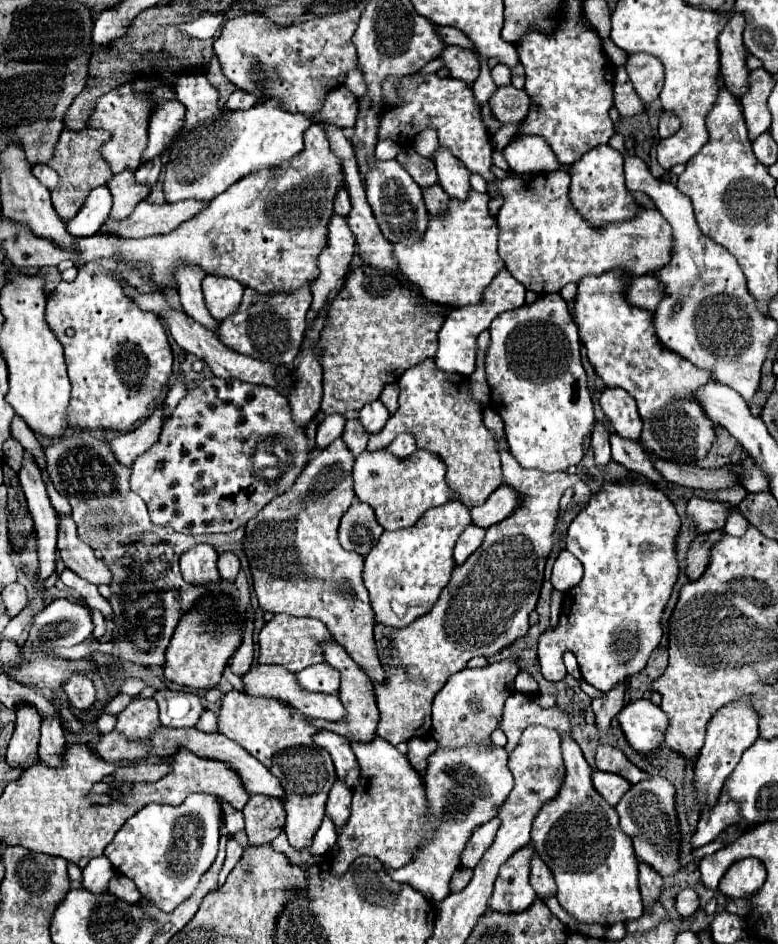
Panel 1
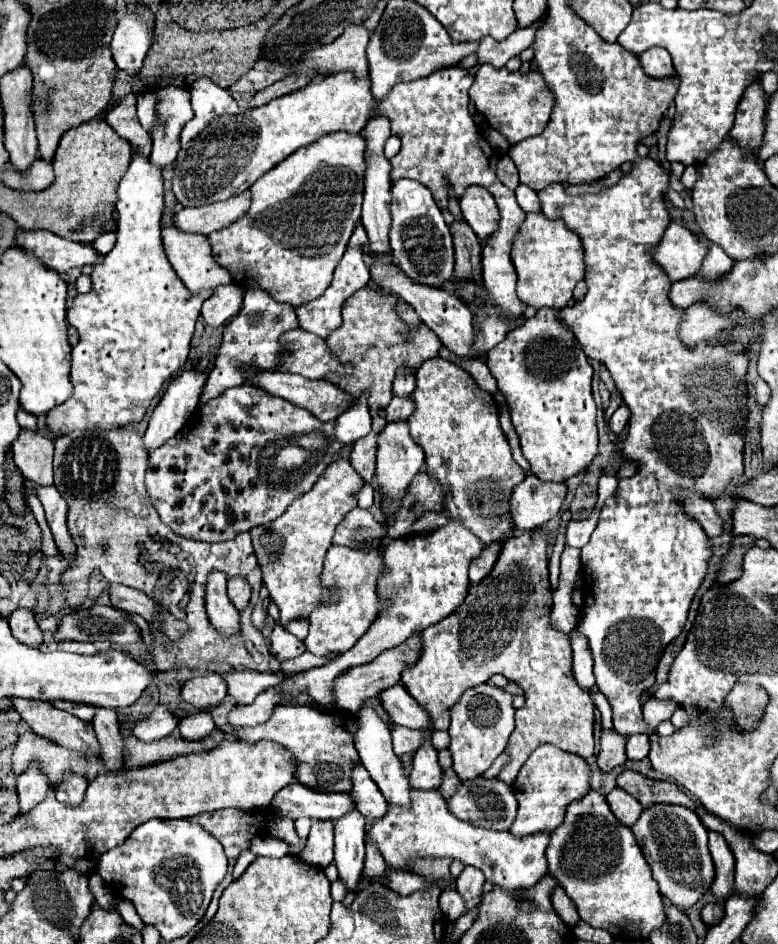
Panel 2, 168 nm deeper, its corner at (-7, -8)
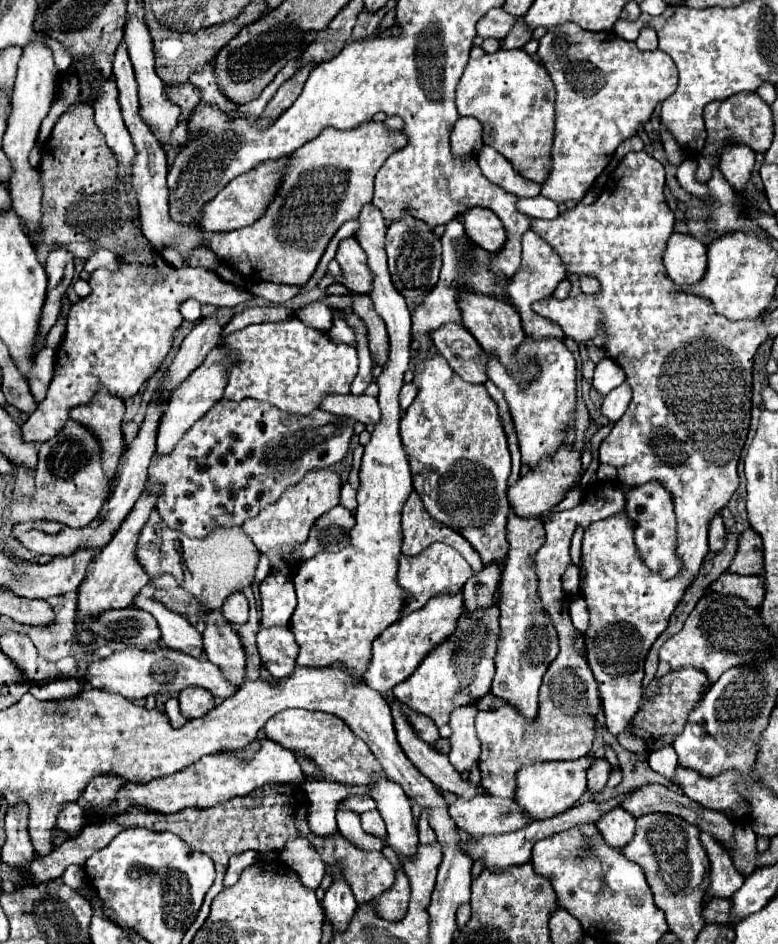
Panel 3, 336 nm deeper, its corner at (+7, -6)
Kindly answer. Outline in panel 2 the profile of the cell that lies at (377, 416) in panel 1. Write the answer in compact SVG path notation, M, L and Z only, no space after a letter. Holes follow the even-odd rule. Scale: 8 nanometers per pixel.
M394 397L384 411L386 411L386 421L388 423L392 423L392 421L406 421L412 415L412 403L406 401L406 399Z

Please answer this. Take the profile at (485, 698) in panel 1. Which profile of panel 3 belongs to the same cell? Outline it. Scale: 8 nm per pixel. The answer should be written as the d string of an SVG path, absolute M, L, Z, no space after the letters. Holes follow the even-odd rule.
M478 705L458 707L450 717L450 763L456 767L458 773L470 771L478 765L480 759L480 739L474 729L474 717L478 713Z

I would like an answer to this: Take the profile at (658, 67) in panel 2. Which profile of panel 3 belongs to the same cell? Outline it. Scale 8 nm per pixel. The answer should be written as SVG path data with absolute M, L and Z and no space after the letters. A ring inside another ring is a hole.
M650 25L642 27L642 31L640 31L638 39L636 39L636 45L638 45L638 49L642 49L642 51L652 51L652 49L656 49L656 47L658 47L656 31L654 31Z

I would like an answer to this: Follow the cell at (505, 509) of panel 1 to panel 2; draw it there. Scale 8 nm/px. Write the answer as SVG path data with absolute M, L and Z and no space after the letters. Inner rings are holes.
M534 475L514 487L510 497L510 517L514 531L532 531L550 521L562 507L566 483L544 483Z

